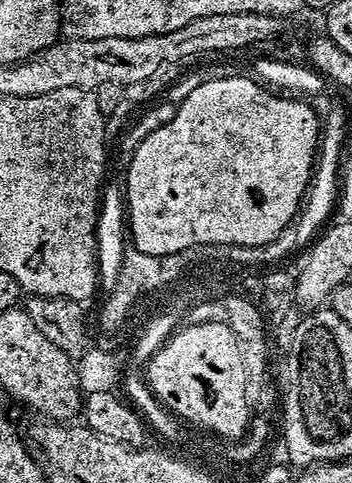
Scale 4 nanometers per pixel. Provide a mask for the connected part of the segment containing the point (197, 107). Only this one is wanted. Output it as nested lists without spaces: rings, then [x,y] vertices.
[[[228,75],[209,83],[193,85],[190,93],[185,98],[180,98],[175,111],[175,119],[171,119],[171,123],[159,127],[159,131],[151,131],[151,135],[147,135],[147,139],[143,139],[143,143],[139,143],[139,147],[132,150],[133,158],[129,164],[127,191],[125,192],[127,229],[131,234],[132,248],[145,253],[150,259],[169,258],[184,249],[193,251],[198,247],[209,245],[234,245],[250,249],[256,245],[270,245],[279,234],[290,228],[291,222],[298,216],[299,210],[302,208],[303,198],[306,196],[311,174],[314,172],[315,154],[319,149],[319,116],[308,100],[298,99],[293,95],[276,97],[276,92],[270,91],[264,84],[254,80],[252,76],[249,77]]]

